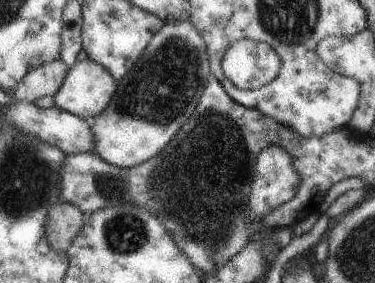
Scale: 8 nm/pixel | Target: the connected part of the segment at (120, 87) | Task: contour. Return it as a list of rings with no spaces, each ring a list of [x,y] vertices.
[[[189,19],[164,23],[161,29],[153,34],[148,46],[129,73],[117,82],[115,95],[109,105],[98,116],[86,119],[92,134],[96,137],[93,153],[120,168],[139,165],[158,154],[193,115],[209,75],[211,75],[210,59],[206,43],[197,28]]]

